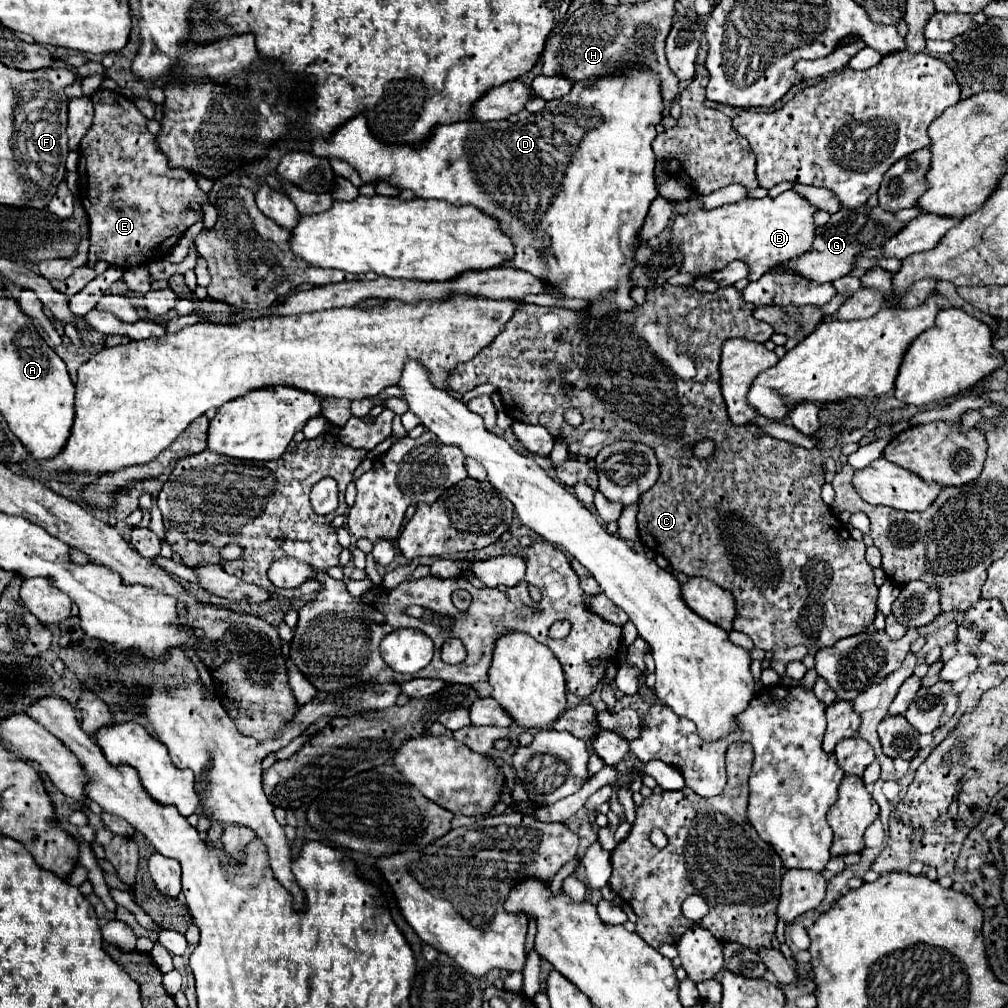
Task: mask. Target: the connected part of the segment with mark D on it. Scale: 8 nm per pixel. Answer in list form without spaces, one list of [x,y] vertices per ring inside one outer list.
[[[631,73],[631,77],[619,79],[619,77],[603,77],[603,81],[583,81],[583,83],[575,83],[571,93],[559,99],[553,99],[547,103],[545,109],[531,113],[527,119],[519,119],[515,125],[507,119],[503,121],[459,121],[459,123],[451,123],[451,125],[437,125],[431,135],[427,139],[423,139],[417,145],[387,145],[383,141],[379,141],[365,117],[359,113],[353,119],[345,121],[339,129],[335,129],[331,133],[329,139],[323,137],[315,137],[311,139],[311,151],[319,157],[329,157],[329,159],[341,159],[345,163],[349,163],[351,167],[355,167],[355,171],[359,173],[363,183],[389,183],[401,191],[413,191],[415,197],[419,199],[441,199],[447,201],[455,207],[461,205],[473,205],[477,209],[481,209],[483,213],[487,213],[489,217],[495,217],[495,221],[501,225],[501,231],[513,241],[515,245],[515,255],[505,263],[509,267],[527,271],[531,275],[535,275],[537,279],[545,281],[547,291],[555,293],[557,297],[577,297],[577,299],[587,299],[589,307],[587,313],[593,319],[599,319],[607,313],[613,311],[631,311],[637,307],[637,303],[631,299],[631,289],[633,289],[633,279],[631,279],[631,271],[635,269],[635,249],[639,247],[639,231],[645,223],[651,199],[657,197],[657,187],[655,187],[655,177],[653,177],[653,169],[655,169],[655,155],[651,149],[651,143],[657,135],[655,125],[661,121],[661,113],[663,113],[663,99],[659,93],[659,79],[653,73]]]

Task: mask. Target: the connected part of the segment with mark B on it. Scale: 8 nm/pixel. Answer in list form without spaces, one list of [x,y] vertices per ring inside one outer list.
[[[785,191],[777,197],[745,199],[739,203],[715,207],[715,209],[693,207],[685,215],[677,215],[673,221],[673,227],[671,227],[671,245],[675,249],[679,249],[683,255],[683,263],[681,263],[679,271],[699,277],[703,273],[709,275],[709,273],[721,271],[733,259],[741,259],[741,261],[747,261],[747,265],[749,265],[749,281],[757,281],[763,273],[767,273],[777,263],[811,249],[811,241],[815,239],[813,213],[815,213],[815,207],[807,199],[797,195],[795,191]]]

